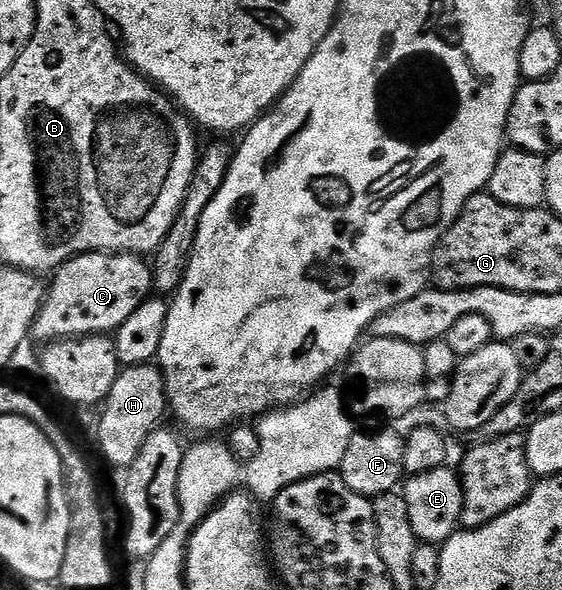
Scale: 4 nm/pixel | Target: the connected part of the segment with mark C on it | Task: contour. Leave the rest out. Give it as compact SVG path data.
M86 252L80 256L75 256L71 260L67 260L61 268L55 269L53 279L55 281L49 284L43 297L43 305L35 319L35 327L33 329L34 339L43 340L42 342L54 342L56 340L74 340L84 336L105 336L118 332L119 327L125 322L125 318L129 318L129 314L133 314L133 310L137 310L137 306L144 304L152 295L152 265L145 262L144 257L139 254L129 252Z

